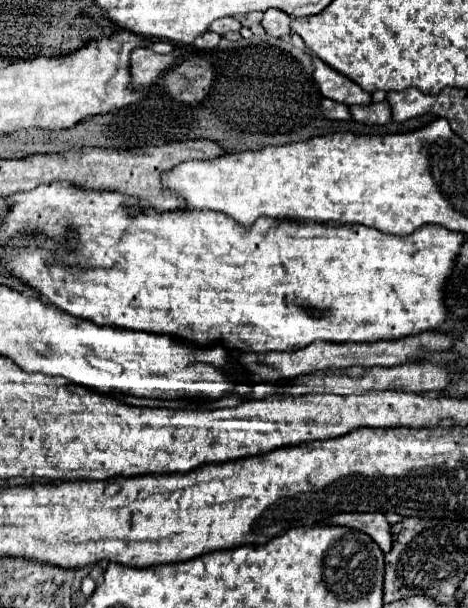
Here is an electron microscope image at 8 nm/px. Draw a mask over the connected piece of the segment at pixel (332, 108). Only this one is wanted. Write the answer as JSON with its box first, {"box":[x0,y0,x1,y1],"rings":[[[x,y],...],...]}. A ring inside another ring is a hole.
{"box":[322,99,350,121],"rings":[[[322,99],[322,113],[328,119],[340,119],[340,121],[350,119],[350,109],[346,105],[336,103],[336,101],[330,101],[330,99]]]}

